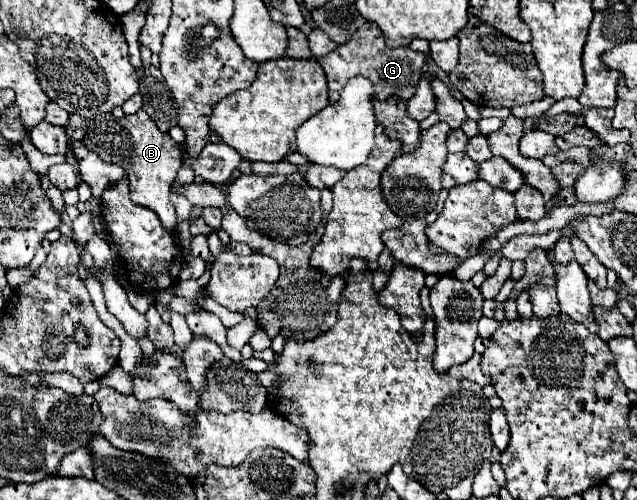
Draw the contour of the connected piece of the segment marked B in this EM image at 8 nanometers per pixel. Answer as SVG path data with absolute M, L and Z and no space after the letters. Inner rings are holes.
M143 109L137 111L135 115L123 115L119 119L115 119L111 113L97 115L93 119L73 113L69 115L69 123L63 129L69 137L81 141L85 147L97 153L103 161L107 159L109 163L115 163L125 169L129 179L129 189L131 189L131 201L135 205L143 205L155 211L167 229L173 229L177 225L175 207L169 201L169 191L183 163L181 145L177 145L169 137L169 133L161 133L155 121Z

